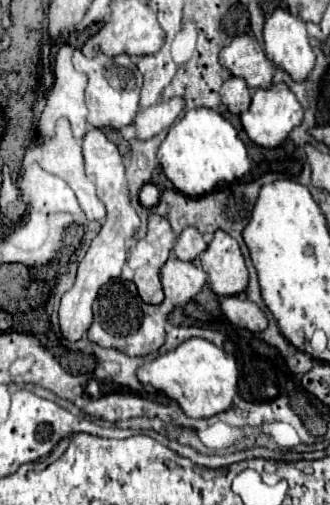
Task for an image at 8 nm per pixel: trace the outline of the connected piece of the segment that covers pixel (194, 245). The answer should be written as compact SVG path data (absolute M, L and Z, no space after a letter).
M185 228L185 230L181 232L181 236L177 238L173 252L175 252L177 258L191 262L191 260L195 260L205 248L207 248L207 242L203 240L201 232L199 232L197 228Z

